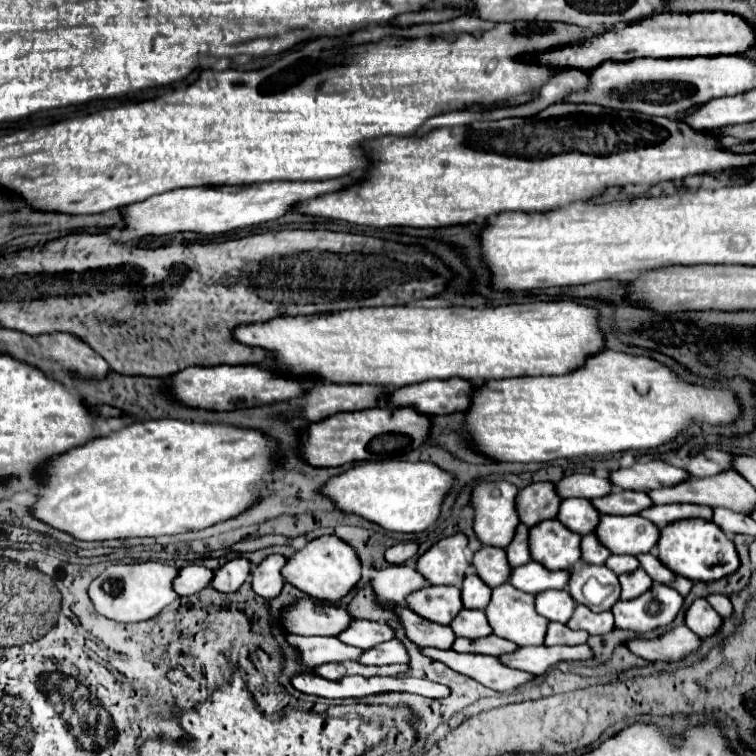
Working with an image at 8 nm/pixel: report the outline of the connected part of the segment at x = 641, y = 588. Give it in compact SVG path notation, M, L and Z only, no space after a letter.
M636 569L636 571L632 571L632 573L620 575L618 581L620 581L620 587L622 587L620 599L624 599L624 601L636 599L638 595L646 593L646 591L652 587L652 579L646 575L644 569Z

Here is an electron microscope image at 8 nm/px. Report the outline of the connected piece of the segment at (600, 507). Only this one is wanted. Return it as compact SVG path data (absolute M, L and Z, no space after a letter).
M616 489L616 491L612 491L612 495L594 499L592 505L596 507L596 511L608 513L608 515L636 515L642 509L650 507L652 499L646 493Z

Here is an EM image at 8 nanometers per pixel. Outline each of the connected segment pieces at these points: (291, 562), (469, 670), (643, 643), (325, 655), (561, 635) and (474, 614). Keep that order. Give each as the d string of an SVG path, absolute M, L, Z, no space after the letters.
M334 535L318 537L308 541L300 551L288 557L286 565L282 567L284 581L298 587L302 593L322 599L322 601L338 601L342 599L360 579L360 561L356 559L356 551L340 541Z
M420 649L422 655L440 661L454 669L456 673L462 673L466 677L476 679L478 683L494 689L494 691L510 691L522 683L528 683L534 679L534 675L518 669L510 669L498 661L498 657L490 655L472 655L472 653L456 653L452 649Z
M680 625L656 639L628 639L626 647L646 661L678 661L700 647L700 637Z
M286 635L284 637L292 649L298 653L298 663L302 667L316 667L322 663L332 661L356 661L360 657L358 647L344 645L336 637L300 637L300 635Z
M548 623L544 645L582 645L586 639L586 631L572 631L562 623Z
M462 609L450 623L450 627L456 633L456 637L466 637L466 639L480 639L492 635L492 627L488 625L484 611Z

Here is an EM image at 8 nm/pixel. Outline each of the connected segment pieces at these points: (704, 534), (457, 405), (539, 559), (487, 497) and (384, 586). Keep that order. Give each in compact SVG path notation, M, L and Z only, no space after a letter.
M682 519L682 521L670 523L668 527L660 529L660 539L656 547L658 547L658 559L668 569L692 581L722 579L734 573L740 565L734 543L724 535L724 531L720 531L720 527L716 527L716 523L704 521L704 519Z
M430 379L424 383L414 383L414 385L406 385L400 389L392 389L392 399L388 399L390 407L412 407L422 415L446 415L450 411L440 411L440 409L466 409L470 403L470 391L472 385L464 379Z
M556 519L542 521L530 529L528 547L532 561L550 571L568 571L580 561L580 539Z
M482 481L474 485L470 493L470 505L474 507L474 533L482 545L492 545L492 547L506 547L516 531L518 513L516 513L516 499L518 487L508 483L508 481Z
M390 565L386 569L380 569L370 579L370 587L374 595L390 603L404 603L408 593L424 585L426 585L424 577L416 573L412 565Z

